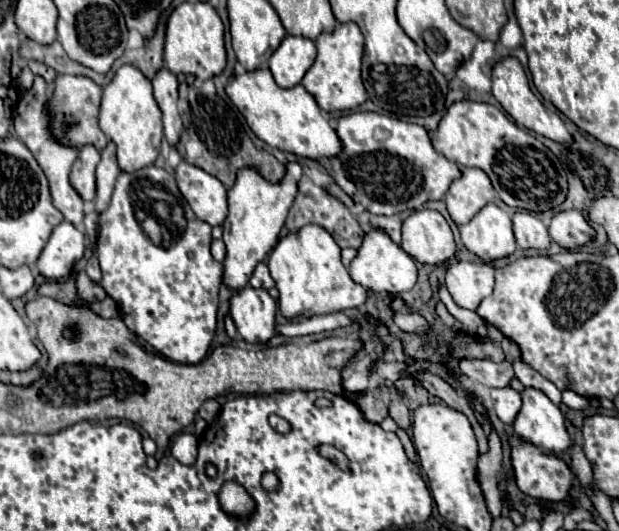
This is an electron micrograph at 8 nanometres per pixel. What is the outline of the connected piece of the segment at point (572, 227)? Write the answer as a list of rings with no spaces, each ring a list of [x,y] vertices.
[[[566,209],[554,213],[548,233],[554,243],[558,243],[564,249],[580,247],[588,241],[594,241],[594,229],[586,223],[584,215],[576,209]]]

